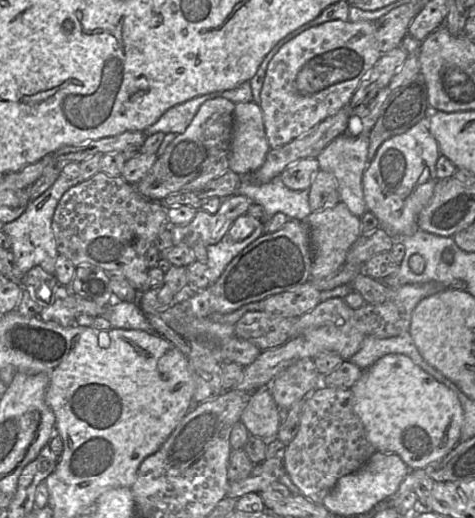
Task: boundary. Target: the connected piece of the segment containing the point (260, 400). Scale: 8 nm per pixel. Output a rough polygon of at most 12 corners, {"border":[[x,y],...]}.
{"border":[[268,388],[251,393],[240,421],[250,435],[271,440],[280,426]]}

